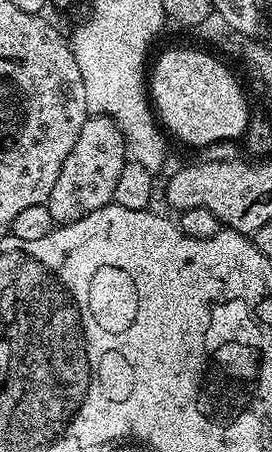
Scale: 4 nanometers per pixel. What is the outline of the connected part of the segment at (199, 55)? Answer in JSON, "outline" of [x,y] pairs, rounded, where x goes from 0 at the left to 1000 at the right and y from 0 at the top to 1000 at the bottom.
{"outline":[[[614,108],[574,135],[566,128],[548,215],[610,292],[688,321],[790,321],[860,303],[868,310],[908,285],[908,215],[875,175],[783,119],[732,108]]]}

